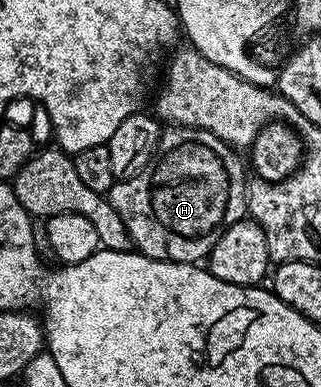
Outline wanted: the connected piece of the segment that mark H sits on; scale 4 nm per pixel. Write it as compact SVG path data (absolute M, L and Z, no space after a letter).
M183 124L163 127L158 137L158 151L154 153L147 168L137 172L131 180L115 180L108 193L116 214L124 218L131 245L143 256L153 260L175 260L177 264L205 261L224 230L243 219L248 212L248 175L238 156L241 155L229 144L203 128L186 128Z

